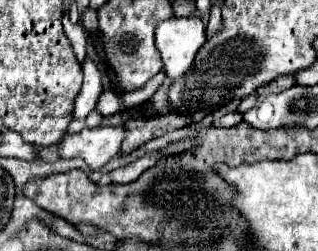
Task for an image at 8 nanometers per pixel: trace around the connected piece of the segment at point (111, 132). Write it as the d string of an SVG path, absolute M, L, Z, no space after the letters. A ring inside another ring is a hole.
M103 126L103 128L83 128L77 134L63 136L59 140L59 158L83 158L89 168L101 170L113 156L119 154L121 142L125 138L125 128Z

